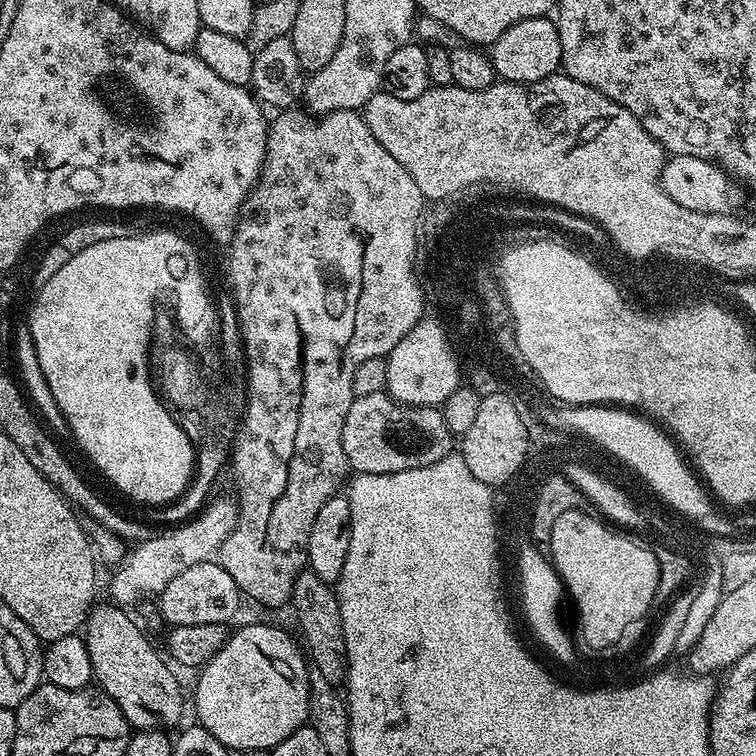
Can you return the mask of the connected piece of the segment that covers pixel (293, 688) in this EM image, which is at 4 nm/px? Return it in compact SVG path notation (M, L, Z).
M248 624L245 628L238 629L237 632L235 629L229 635L228 641L222 646L222 650L218 650L218 654L214 654L214 658L210 658L210 662L199 669L198 675L200 677L196 680L195 719L206 730L210 730L210 734L214 734L214 738L218 738L218 742L222 742L225 748L229 750L237 748L237 753L240 754L246 750L258 750L261 753L265 750L271 750L274 746L278 746L278 742L282 742L290 734L294 734L294 730L305 727L308 718L308 669L310 664L301 645L297 644L282 629L275 628L272 624Z

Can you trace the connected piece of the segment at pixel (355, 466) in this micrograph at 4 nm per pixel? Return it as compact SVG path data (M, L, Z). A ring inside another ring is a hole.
M387 391L355 397L342 426L342 450L346 450L349 469L356 474L390 474L430 466L449 455L453 448L454 434L446 426L444 413L439 407L415 408L413 404L399 404Z

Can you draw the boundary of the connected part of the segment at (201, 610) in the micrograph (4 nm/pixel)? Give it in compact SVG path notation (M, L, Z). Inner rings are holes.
M204 560L198 566L182 570L178 578L170 578L166 590L162 590L158 597L160 612L168 626L228 624L235 618L240 600L242 601L242 593L234 578L230 578L223 566L212 560Z

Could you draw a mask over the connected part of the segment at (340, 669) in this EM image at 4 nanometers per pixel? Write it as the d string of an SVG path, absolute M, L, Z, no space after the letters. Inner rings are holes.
M311 570L300 572L292 587L290 608L296 611L296 620L300 623L300 632L305 640L303 643L311 663L318 670L322 670L322 676L331 684L343 685L348 674L348 655L346 638L342 634L342 610L335 587L322 582L322 578L318 578L318 574Z

